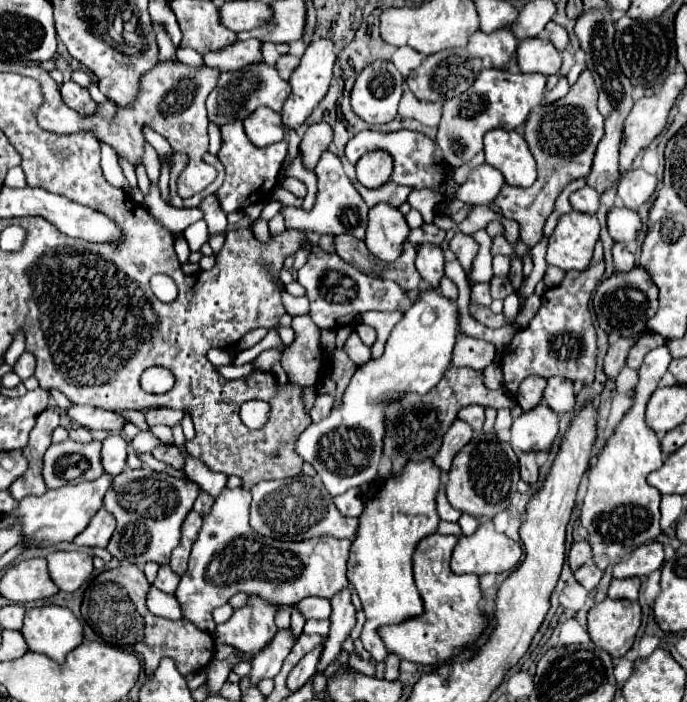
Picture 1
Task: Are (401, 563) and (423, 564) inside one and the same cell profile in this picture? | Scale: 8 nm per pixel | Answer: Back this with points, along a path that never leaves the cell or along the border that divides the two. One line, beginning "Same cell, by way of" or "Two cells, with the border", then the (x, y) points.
Two cells, with the border (412, 619), (422, 616), (424, 613), (424, 601), (420, 596), (419, 589), (417, 589), (413, 575), (413, 555), (418, 544), (426, 536), (436, 533)

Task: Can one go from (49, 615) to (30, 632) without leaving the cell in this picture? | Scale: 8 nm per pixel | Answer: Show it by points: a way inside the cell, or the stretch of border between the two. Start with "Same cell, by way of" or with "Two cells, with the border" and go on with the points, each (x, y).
Same cell, by way of (41, 620)

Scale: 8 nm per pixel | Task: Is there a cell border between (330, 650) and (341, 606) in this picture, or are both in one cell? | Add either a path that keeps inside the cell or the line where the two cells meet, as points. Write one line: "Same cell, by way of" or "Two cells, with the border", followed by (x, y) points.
Same cell, by way of (338, 628)

